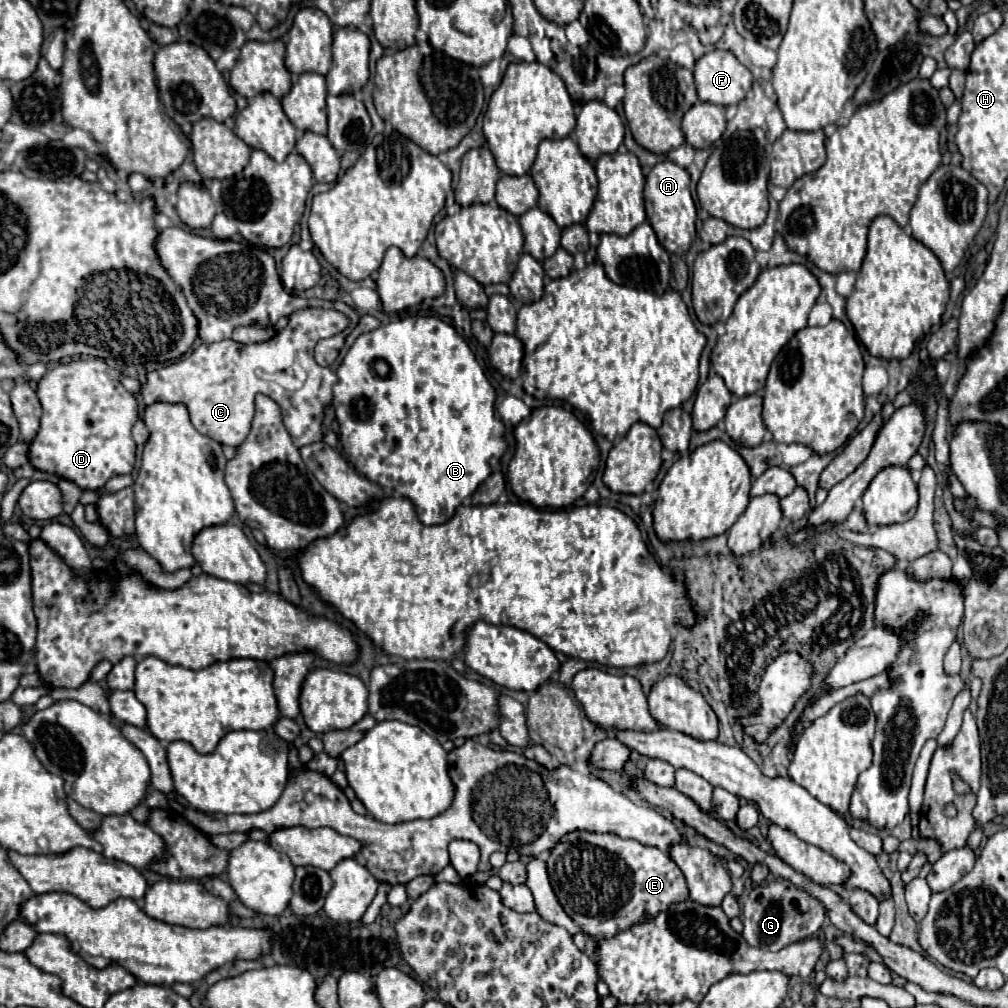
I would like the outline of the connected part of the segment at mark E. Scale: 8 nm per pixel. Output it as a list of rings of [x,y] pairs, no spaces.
[[[583,830],[565,834],[551,850],[547,870],[551,886],[563,910],[581,926],[585,934],[591,936],[591,940],[599,936],[615,936],[619,930],[629,928],[645,916],[655,916],[659,910],[665,910],[671,904],[689,898],[685,876],[667,852],[661,852],[653,846],[645,846],[637,840],[619,838],[617,834],[595,834]]]

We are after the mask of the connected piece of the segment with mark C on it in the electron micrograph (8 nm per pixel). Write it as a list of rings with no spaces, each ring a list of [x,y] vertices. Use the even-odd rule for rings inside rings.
[[[311,306],[297,310],[291,314],[289,324],[267,342],[245,346],[235,340],[221,340],[215,344],[201,344],[181,362],[147,374],[141,398],[145,404],[185,404],[193,426],[203,436],[237,448],[247,438],[247,432],[251,432],[255,396],[265,394],[279,404],[283,424],[297,448],[321,442],[321,424],[325,408],[333,402],[331,388],[337,382],[337,366],[321,368],[315,362],[313,348],[319,340],[331,338],[347,326],[349,318],[339,310]]]

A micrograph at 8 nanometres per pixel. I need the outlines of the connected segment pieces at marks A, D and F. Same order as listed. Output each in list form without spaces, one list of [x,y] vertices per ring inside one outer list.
[[[663,160],[651,168],[645,182],[645,210],[659,244],[671,254],[685,254],[695,240],[695,220],[697,208],[689,190],[691,176],[685,168],[671,160]]]
[[[85,358],[71,362],[57,362],[47,368],[45,376],[37,384],[37,394],[43,406],[41,428],[29,446],[29,462],[35,470],[49,472],[55,476],[63,476],[75,482],[81,490],[101,490],[111,476],[129,474],[135,466],[137,446],[131,436],[131,428],[135,420],[139,420],[139,404],[137,398],[131,396],[121,386],[121,372],[111,368],[101,358]]]
[[[711,50],[695,62],[695,86],[699,100],[729,106],[745,98],[751,88],[751,72],[729,50]]]

